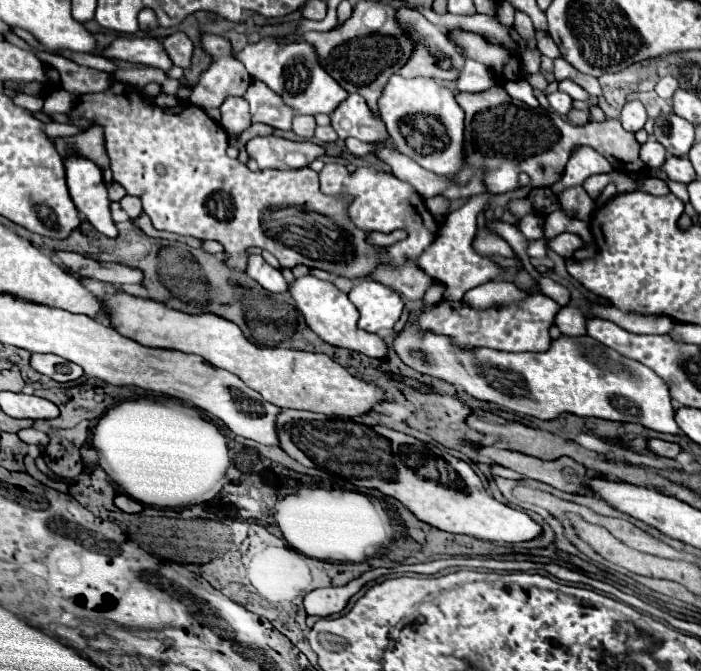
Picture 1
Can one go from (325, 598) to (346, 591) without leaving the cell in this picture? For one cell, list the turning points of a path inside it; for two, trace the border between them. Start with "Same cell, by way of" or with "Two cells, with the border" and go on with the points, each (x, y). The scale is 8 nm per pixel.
Same cell, by way of (327, 602)

